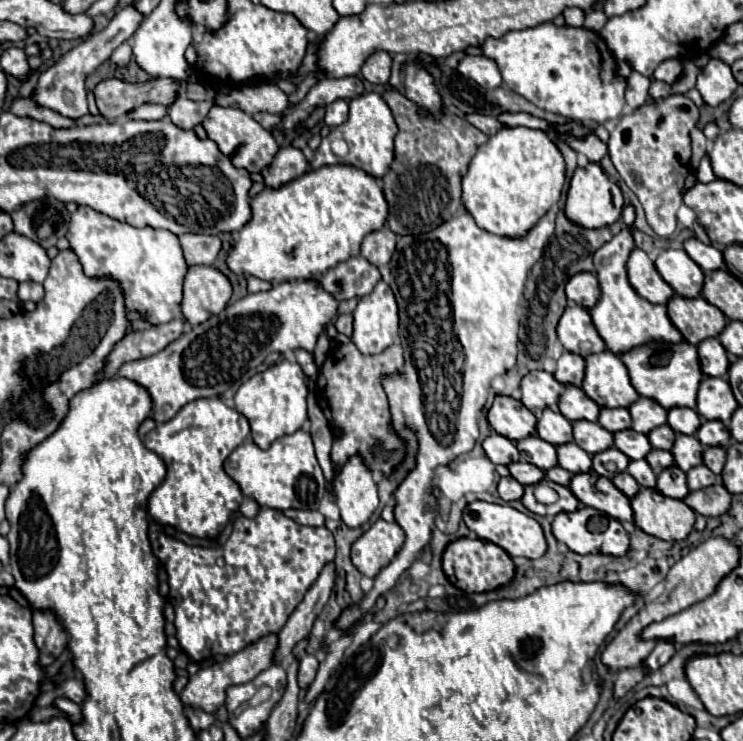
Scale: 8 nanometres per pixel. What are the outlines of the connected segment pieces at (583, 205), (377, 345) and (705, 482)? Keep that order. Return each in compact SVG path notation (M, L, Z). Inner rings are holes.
M588 164L586 168L576 168L576 172L570 180L568 198L566 198L566 206L564 206L564 214L566 214L566 218L570 218L570 222L574 222L582 228L600 230L600 228L606 228L614 222L618 222L622 208L624 208L624 198L622 198L620 188L614 182L610 182L610 178L602 172L602 168L598 164Z
M380 280L372 294L362 296L354 310L352 342L362 354L380 354L398 336L398 306L394 292Z
M696 466L686 476L688 476L688 488L690 490L702 490L702 488L708 488L708 486L718 482L718 476L712 474L706 466Z

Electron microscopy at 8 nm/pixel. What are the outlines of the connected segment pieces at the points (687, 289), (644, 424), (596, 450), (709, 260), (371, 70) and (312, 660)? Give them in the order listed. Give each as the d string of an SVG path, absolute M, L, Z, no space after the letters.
M668 248L662 250L656 258L656 270L664 278L664 282L682 298L698 298L704 286L704 274L686 258L686 252Z
M638 398L628 408L628 412L632 416L632 428L640 434L648 434L650 430L666 424L666 416L668 416L668 412L650 398Z
M578 420L578 422L572 422L572 426L574 426L574 442L578 442L578 446L584 448L588 454L600 454L602 450L608 450L614 446L612 432L604 430L596 422Z
M690 238L684 242L684 250L704 272L714 272L724 268L724 254L720 248L712 244L704 244L696 238Z
M374 52L362 66L362 76L370 84L386 84L390 78L392 56L386 52Z
M304 654L298 660L298 686L306 690L314 682L316 672L318 672L318 660L316 660L316 656Z

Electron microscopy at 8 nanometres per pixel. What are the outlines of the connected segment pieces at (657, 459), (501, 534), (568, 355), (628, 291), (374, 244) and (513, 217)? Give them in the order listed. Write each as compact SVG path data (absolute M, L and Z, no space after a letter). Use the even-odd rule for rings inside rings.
M650 450L650 454L646 456L646 462L652 466L654 474L660 474L666 466L674 464L674 456L672 452L666 452L666 450Z
M478 500L478 502L472 502L472 504L466 506L466 510L464 510L464 522L466 522L466 526L472 532L478 534L478 538L498 544L512 558L514 556L524 556L524 558L532 558L534 560L534 558L540 558L540 556L546 554L548 544L546 544L542 526L534 518L530 518L530 516L514 510L512 506L488 504L488 502L480 502Z
M564 352L558 358L558 368L554 372L554 378L558 382L562 382L564 386L582 386L582 378L584 378L584 370L586 370L586 362L582 356L572 354L572 352Z
M624 228L620 234L616 234L608 244L604 244L594 254L594 266L596 266L596 276L600 282L602 296L598 304L590 310L590 316L594 320L594 326L600 338L606 342L606 348L616 356L630 352L638 346L644 346L646 342L670 342L670 344L682 342L682 334L670 322L666 306L652 304L640 298L630 286L628 276L626 276L626 260L632 248L634 248L634 238L630 230Z
M384 226L384 228L376 230L376 232L370 232L370 234L362 240L362 252L360 252L360 254L362 254L370 264L382 268L382 266L386 266L386 264L390 262L390 258L392 258L392 254L394 254L396 238L398 238L398 236L396 236L388 226Z
M524 126L502 128L472 158L468 174L462 178L462 204L482 230L522 238L560 200L564 172L562 154L546 132Z

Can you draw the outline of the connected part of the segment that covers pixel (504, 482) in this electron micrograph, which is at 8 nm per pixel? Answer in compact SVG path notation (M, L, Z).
M512 476L508 478L500 478L498 482L498 494L502 500L512 502L512 500L520 500L524 494L524 486L520 482L516 482Z

